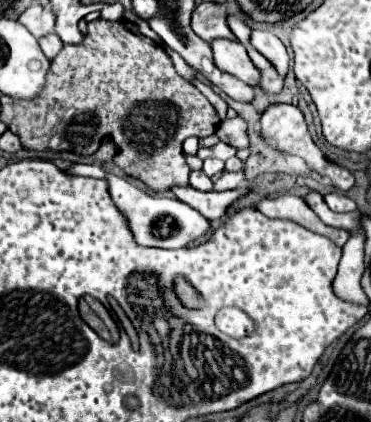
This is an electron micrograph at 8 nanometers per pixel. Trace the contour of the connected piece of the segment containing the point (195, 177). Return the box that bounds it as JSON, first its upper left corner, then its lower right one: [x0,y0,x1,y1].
[189,171,213,191]

